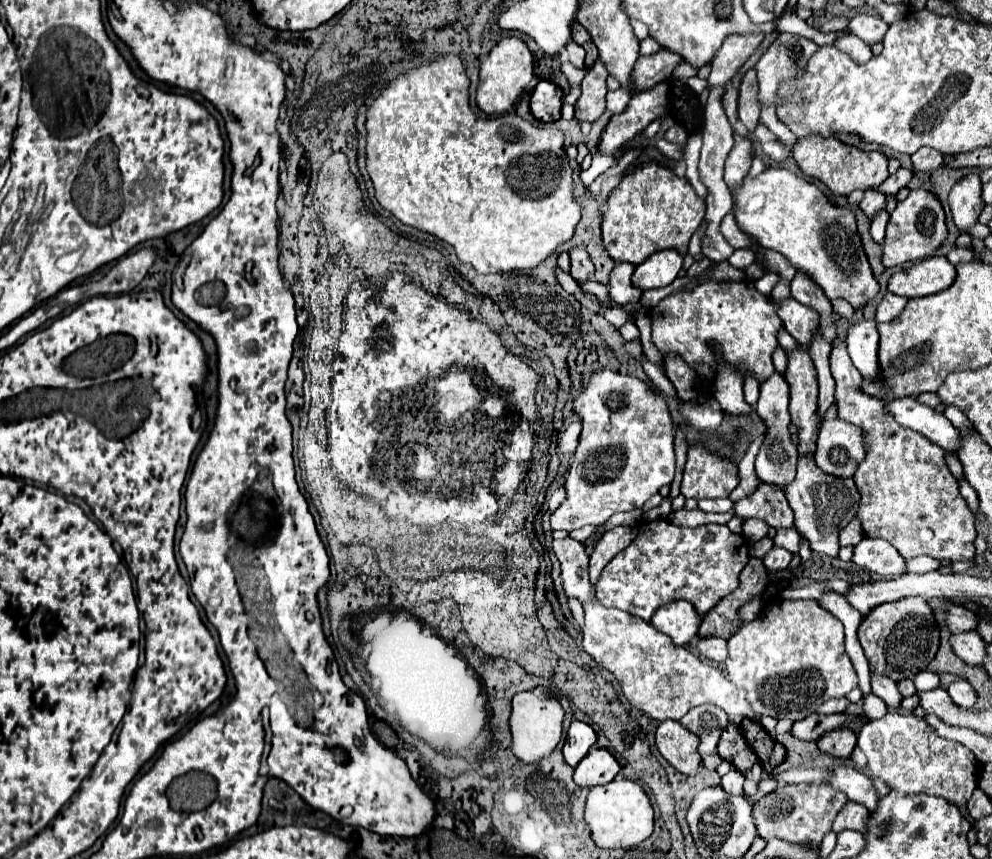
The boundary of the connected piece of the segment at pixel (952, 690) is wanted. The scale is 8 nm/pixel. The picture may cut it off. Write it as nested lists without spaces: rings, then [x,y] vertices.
[[[954,681],[950,687],[948,687],[948,693],[950,693],[950,699],[954,701],[954,705],[962,707],[962,709],[970,709],[974,703],[976,703],[976,693],[972,689],[972,685],[968,681]]]

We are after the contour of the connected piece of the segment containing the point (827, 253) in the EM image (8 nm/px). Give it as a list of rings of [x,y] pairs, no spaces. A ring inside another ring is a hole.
[[[770,167],[756,177],[746,175],[742,185],[732,189],[732,201],[734,201],[732,213],[734,213],[736,225],[744,233],[754,237],[758,243],[762,243],[762,247],[782,253],[798,271],[804,271],[806,275],[810,275],[822,287],[828,299],[846,299],[854,309],[860,309],[862,305],[866,305],[870,299],[876,297],[880,287],[872,275],[866,253],[862,249],[862,243],[856,231],[854,213],[850,209],[834,207],[814,183],[804,181],[802,177],[794,175],[788,169]]]

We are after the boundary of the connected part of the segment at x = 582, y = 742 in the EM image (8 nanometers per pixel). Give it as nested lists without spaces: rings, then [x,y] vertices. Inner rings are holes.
[[[572,721],[566,735],[566,743],[562,747],[564,761],[570,767],[576,767],[586,757],[586,753],[592,749],[594,743],[596,743],[594,729],[582,721]]]

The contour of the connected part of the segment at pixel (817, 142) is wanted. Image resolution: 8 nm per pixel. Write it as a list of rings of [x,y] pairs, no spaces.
[[[806,137],[792,147],[792,157],[804,175],[820,179],[834,195],[848,197],[854,189],[866,191],[878,187],[888,177],[888,159],[882,153],[864,153],[856,147],[840,143],[836,137]]]

